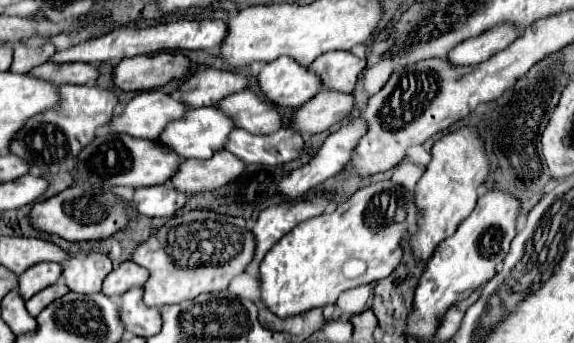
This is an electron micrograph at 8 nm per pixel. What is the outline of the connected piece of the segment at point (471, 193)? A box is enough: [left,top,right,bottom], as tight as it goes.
[411,127,491,261]

